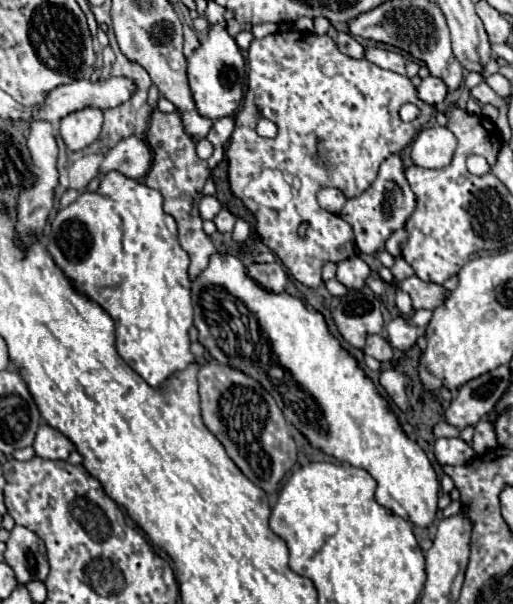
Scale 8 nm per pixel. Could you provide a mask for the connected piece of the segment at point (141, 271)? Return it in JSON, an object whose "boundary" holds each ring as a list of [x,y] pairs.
{"boundary":[[[109,171],[103,175],[97,191],[81,193],[69,207],[57,213],[51,223],[51,233],[45,237],[45,245],[57,267],[73,281],[73,285],[113,317],[121,359],[151,387],[159,387],[173,375],[173,371],[181,371],[195,361],[189,351],[187,335],[193,325],[191,281],[187,277],[189,255],[179,245],[177,225],[173,217],[165,213],[161,193],[117,171]]]}

